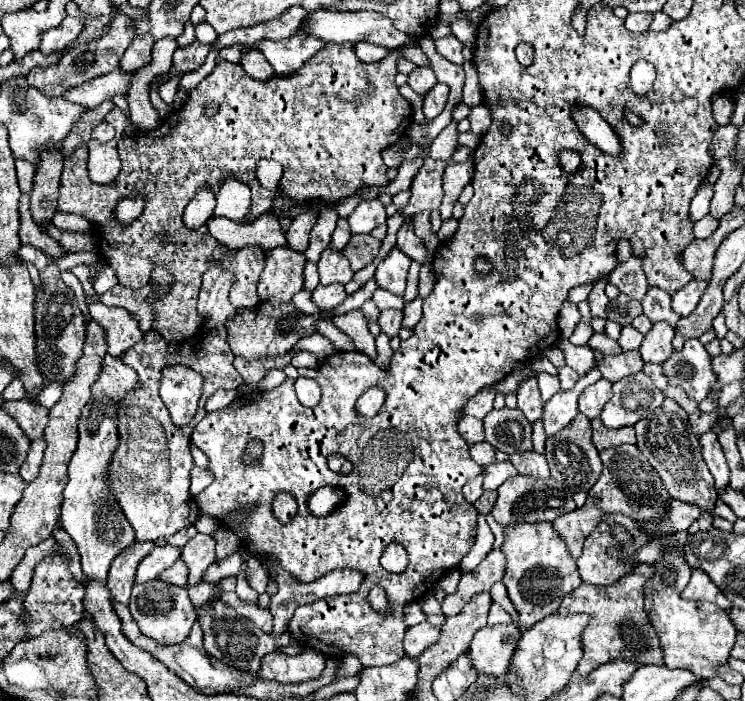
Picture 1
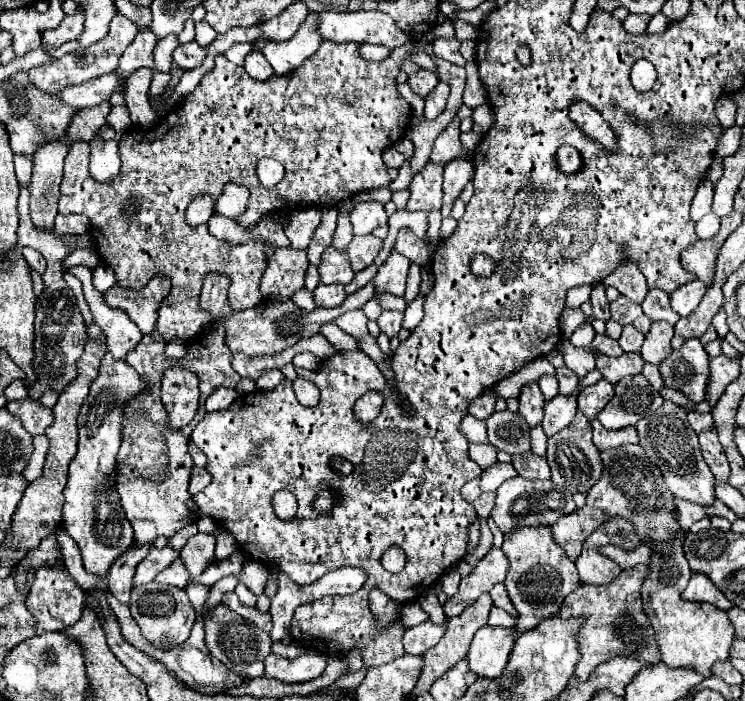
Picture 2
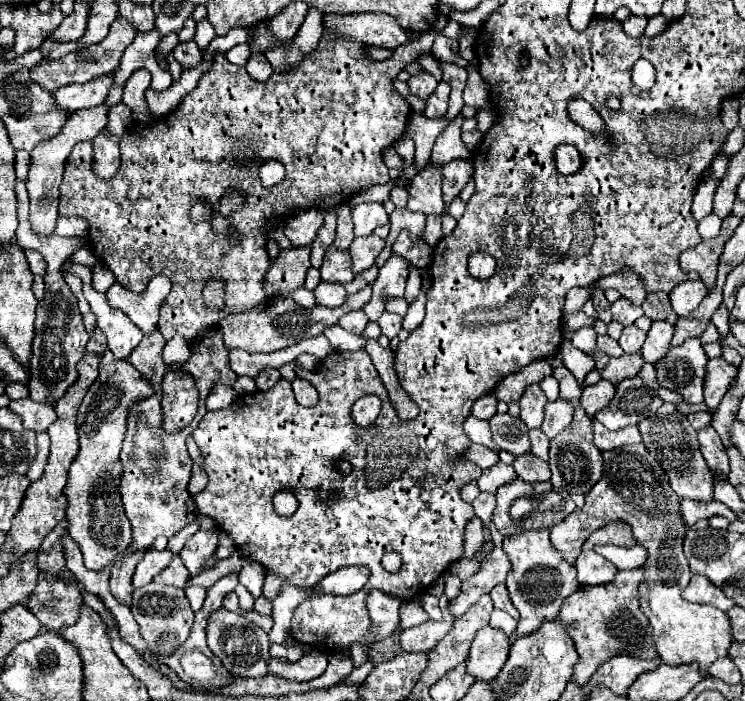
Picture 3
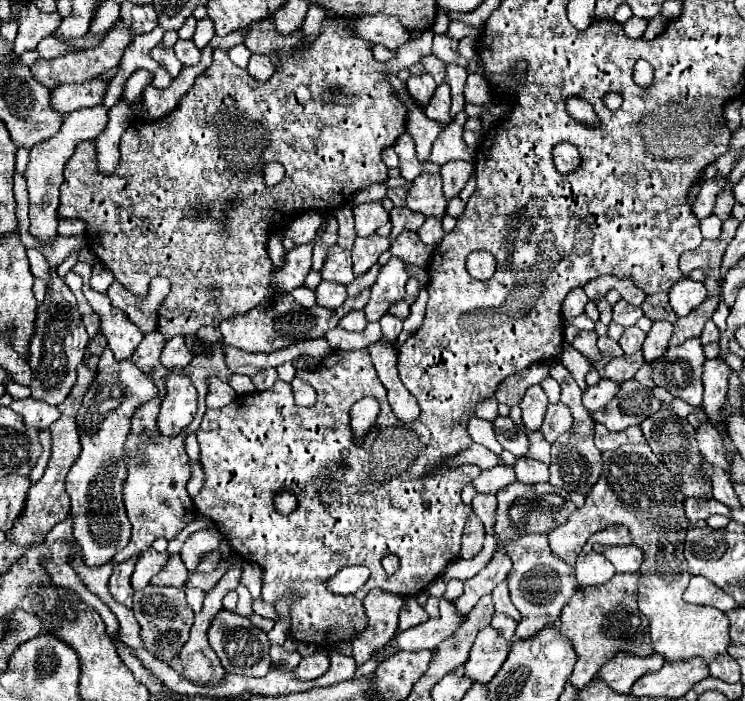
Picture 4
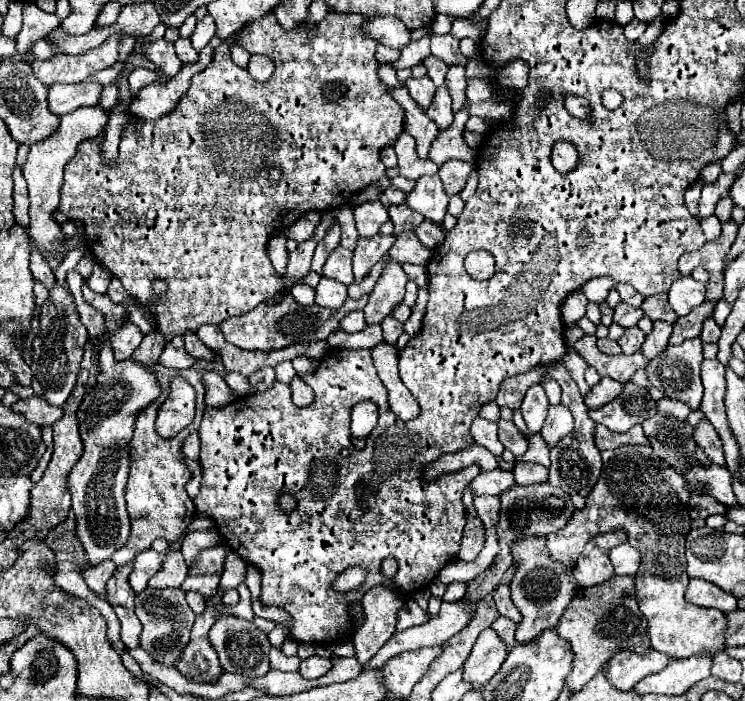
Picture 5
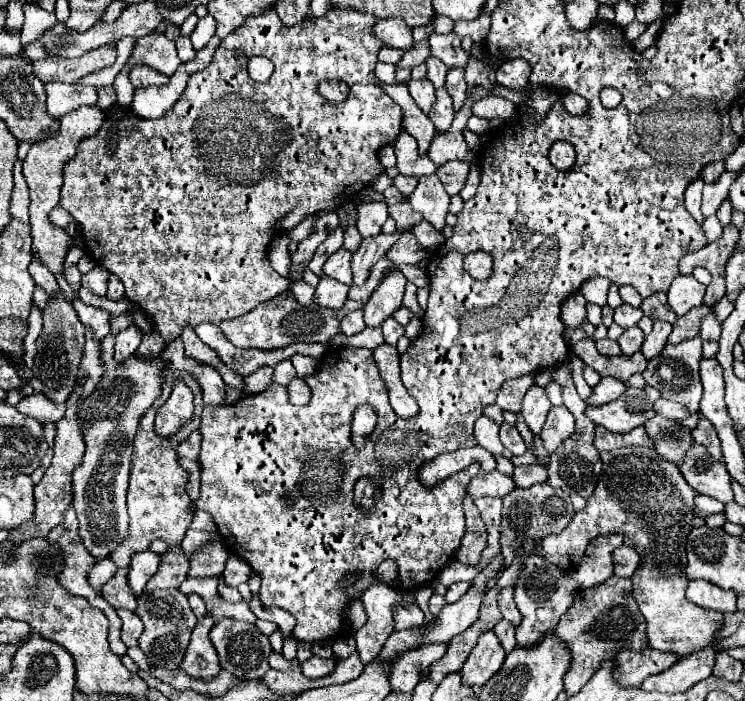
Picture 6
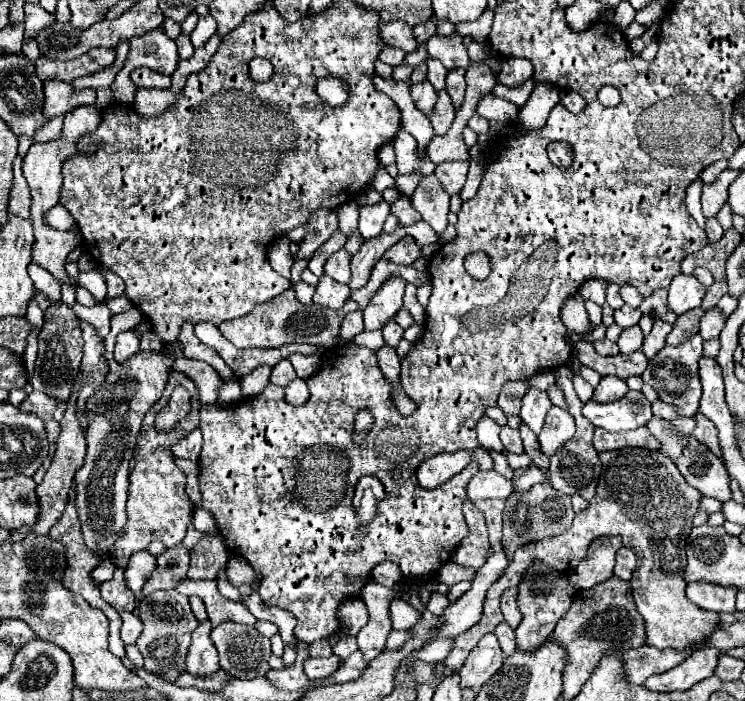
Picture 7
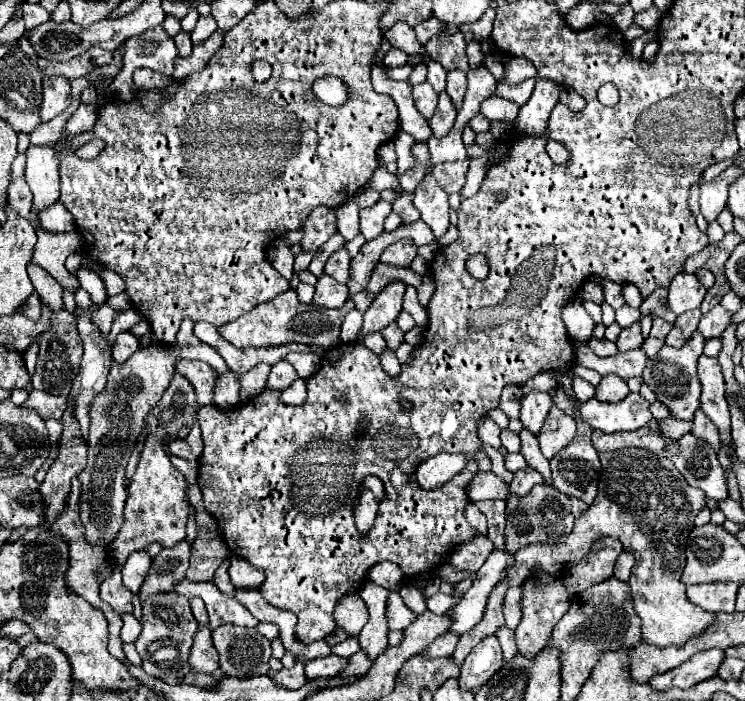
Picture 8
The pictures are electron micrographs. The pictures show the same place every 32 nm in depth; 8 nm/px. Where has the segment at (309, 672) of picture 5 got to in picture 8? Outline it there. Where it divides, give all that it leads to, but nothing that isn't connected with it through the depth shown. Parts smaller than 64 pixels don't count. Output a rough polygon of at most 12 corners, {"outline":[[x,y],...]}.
{"outline":[[336,654],[308,660],[306,676],[332,678],[346,666]]}

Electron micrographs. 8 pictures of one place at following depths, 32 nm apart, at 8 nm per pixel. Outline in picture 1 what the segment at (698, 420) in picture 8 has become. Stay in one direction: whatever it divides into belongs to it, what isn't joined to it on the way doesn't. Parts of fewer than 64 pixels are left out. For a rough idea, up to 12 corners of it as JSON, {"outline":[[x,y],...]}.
{"outline":[[714,432],[700,436],[716,490],[728,488],[728,464]]}

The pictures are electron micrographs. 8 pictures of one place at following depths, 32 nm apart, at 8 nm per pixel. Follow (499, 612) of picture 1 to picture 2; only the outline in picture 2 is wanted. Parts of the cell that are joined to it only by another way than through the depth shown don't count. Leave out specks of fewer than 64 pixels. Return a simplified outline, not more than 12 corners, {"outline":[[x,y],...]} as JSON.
{"outline":[[496,608],[490,610],[490,626],[516,626],[508,612]]}

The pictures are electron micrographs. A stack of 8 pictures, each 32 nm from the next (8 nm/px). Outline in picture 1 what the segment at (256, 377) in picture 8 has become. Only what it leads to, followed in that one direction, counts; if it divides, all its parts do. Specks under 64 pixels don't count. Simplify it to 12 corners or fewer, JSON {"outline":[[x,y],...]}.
{"outline":[[270,370],[260,390],[278,388],[288,376],[284,370]]}

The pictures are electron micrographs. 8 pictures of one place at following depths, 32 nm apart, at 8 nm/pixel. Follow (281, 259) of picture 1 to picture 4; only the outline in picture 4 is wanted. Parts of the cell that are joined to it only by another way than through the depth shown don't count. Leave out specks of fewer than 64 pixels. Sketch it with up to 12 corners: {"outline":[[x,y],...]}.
{"outline":[[312,242],[284,254],[272,270],[272,292],[292,292],[312,266]]}

